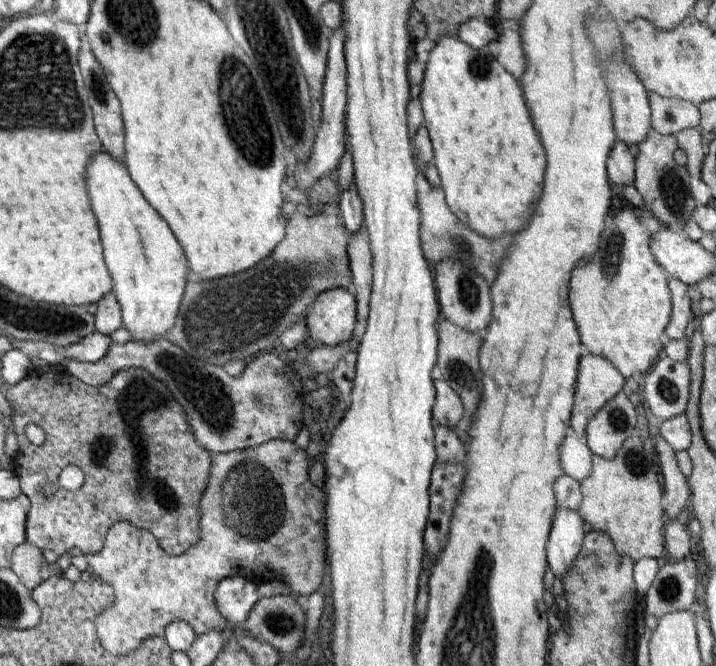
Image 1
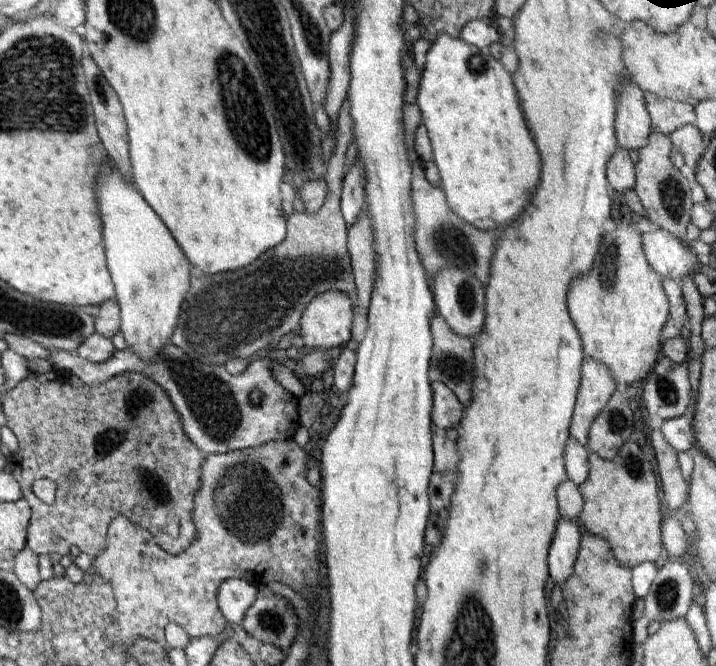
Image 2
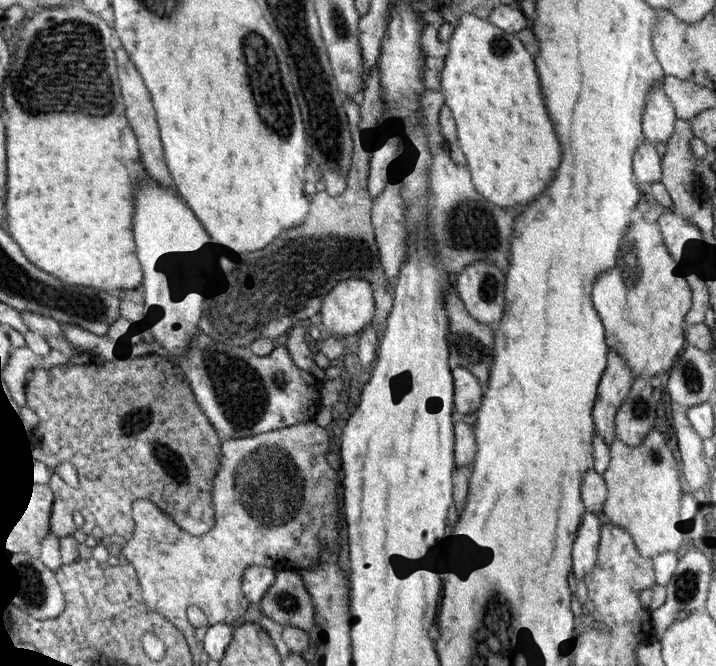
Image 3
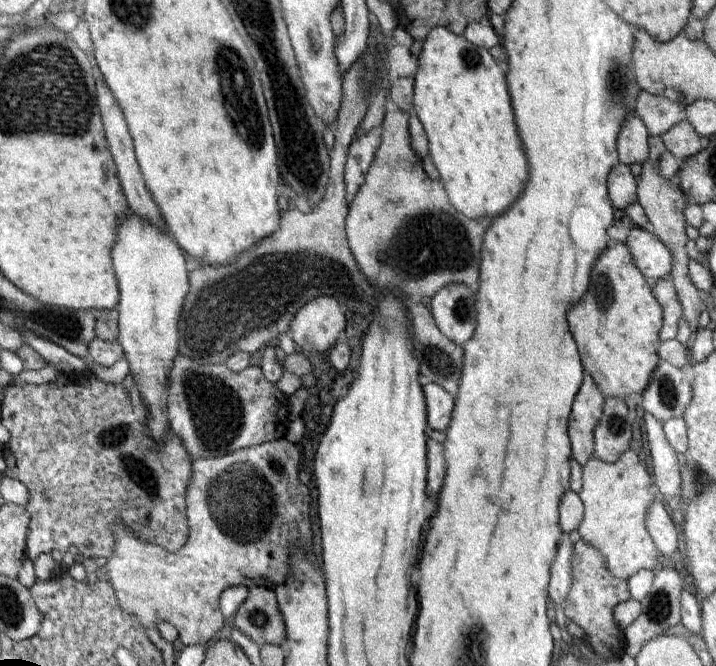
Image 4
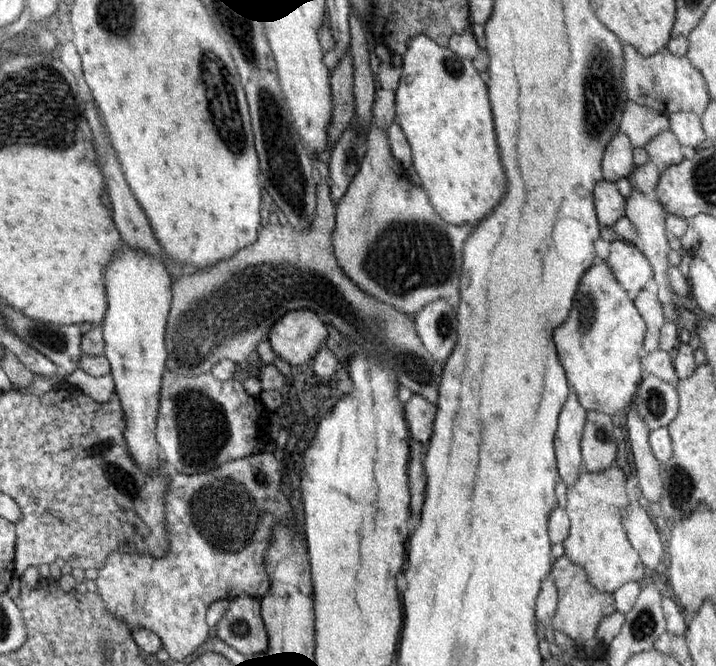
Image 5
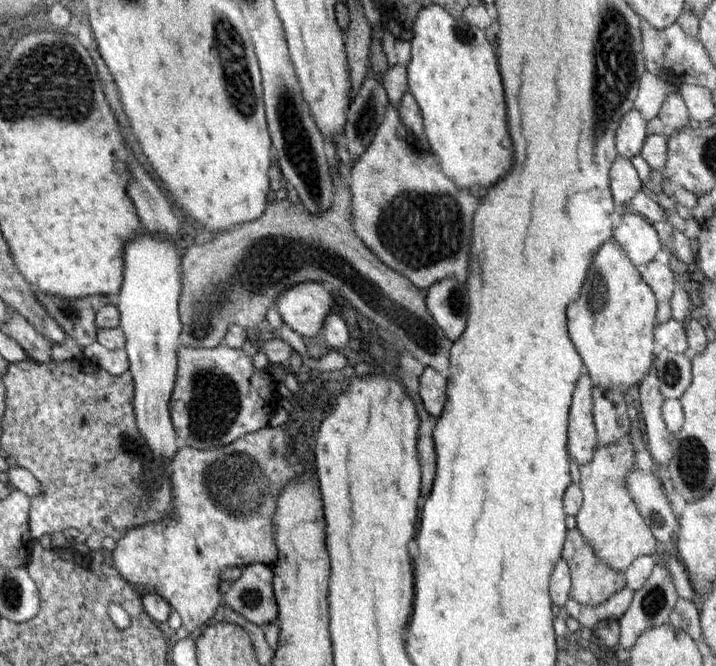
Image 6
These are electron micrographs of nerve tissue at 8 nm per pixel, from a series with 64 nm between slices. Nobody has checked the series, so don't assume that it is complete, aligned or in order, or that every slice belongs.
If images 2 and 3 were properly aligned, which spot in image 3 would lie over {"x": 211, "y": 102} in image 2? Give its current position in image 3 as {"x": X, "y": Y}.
{"x": 237, "y": 85}

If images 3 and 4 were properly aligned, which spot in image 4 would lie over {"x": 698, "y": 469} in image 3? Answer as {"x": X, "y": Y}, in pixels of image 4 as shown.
{"x": 674, "y": 483}

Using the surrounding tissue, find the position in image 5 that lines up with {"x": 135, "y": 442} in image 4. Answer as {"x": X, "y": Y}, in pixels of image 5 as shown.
{"x": 122, "y": 454}

